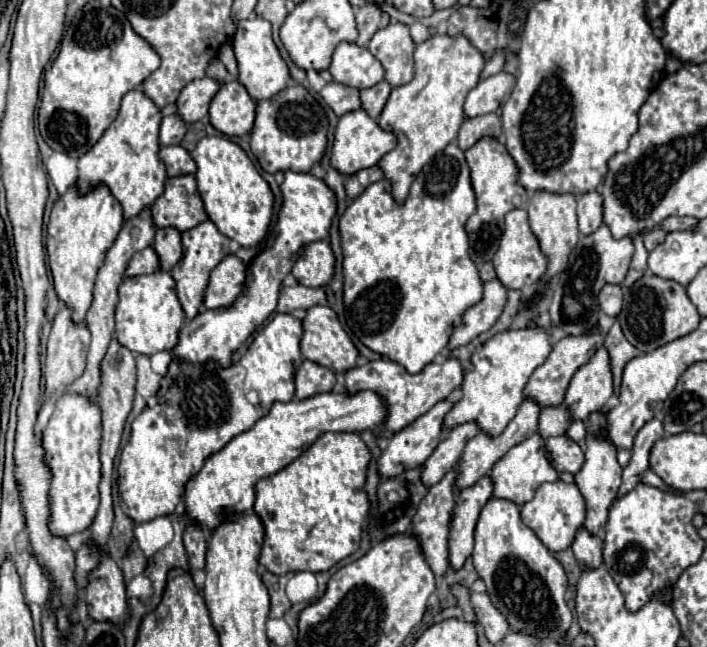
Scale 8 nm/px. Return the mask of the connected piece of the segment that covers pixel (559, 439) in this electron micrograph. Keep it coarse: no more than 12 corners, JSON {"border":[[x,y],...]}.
{"border":[[568,436],[546,438],[550,464],[576,474],[584,464],[582,448]]}

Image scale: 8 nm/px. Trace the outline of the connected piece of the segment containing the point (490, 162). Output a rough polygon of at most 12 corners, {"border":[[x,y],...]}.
{"border":[[504,144],[466,150],[476,212],[466,222],[480,268],[498,250],[504,216],[528,206]]}

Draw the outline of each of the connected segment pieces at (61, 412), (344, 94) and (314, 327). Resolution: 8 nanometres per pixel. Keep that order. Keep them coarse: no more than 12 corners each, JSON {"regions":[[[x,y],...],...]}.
{"regions":[[[56,400],[44,430],[52,536],[100,502],[100,408]],[[330,82],[320,96],[340,118],[360,108],[356,88]],[[328,306],[308,308],[300,350],[332,372],[358,350]]]}

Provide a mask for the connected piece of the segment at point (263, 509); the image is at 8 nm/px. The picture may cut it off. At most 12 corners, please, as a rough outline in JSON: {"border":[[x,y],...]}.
{"border":[[324,432],[258,480],[258,562],[324,572],[356,552],[370,450]]}

